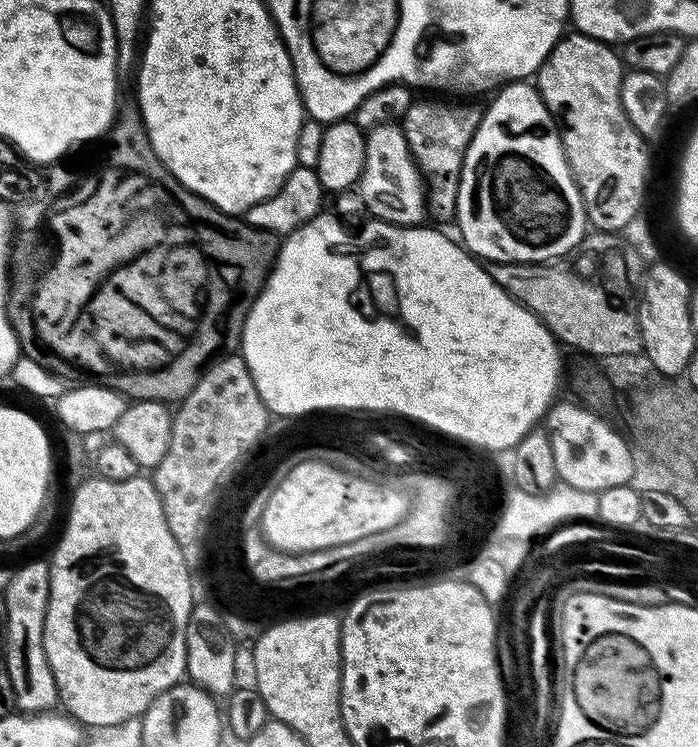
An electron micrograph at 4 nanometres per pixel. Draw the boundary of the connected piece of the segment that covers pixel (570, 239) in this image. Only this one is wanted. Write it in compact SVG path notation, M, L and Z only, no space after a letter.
M535 83L503 85L492 98L488 109L483 109L480 125L462 162L454 221L455 227L460 227L459 239L473 256L484 262L555 262L573 252L590 228L580 187L560 137L560 126L556 117L550 114Z

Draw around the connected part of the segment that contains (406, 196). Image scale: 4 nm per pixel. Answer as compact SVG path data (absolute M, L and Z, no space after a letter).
M396 122L376 124L367 129L363 139L366 142L366 158L358 181L358 193L369 212L367 215L403 228L423 225L428 216L426 181L406 142L403 127Z

